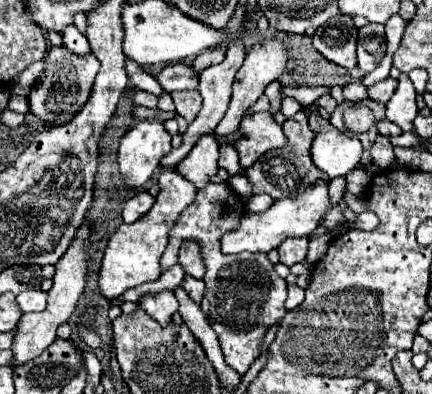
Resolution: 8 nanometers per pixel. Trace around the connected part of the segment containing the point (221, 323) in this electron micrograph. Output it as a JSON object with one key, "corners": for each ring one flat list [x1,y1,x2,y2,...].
{"corners":[[209,183,203,191,197,193,195,203,179,215,161,263,163,271,175,265,175,257,183,241,195,241,201,245,201,255,207,269,203,277,207,291,203,295,201,309,219,337,227,365,245,375,251,363,259,357,259,347,265,331,279,323,287,313,287,283,275,273,267,253,251,253,247,259,241,259,241,255,225,255,221,251,221,237,233,231,245,215,245,203,231,191,225,199,225,187,227,183]]}

